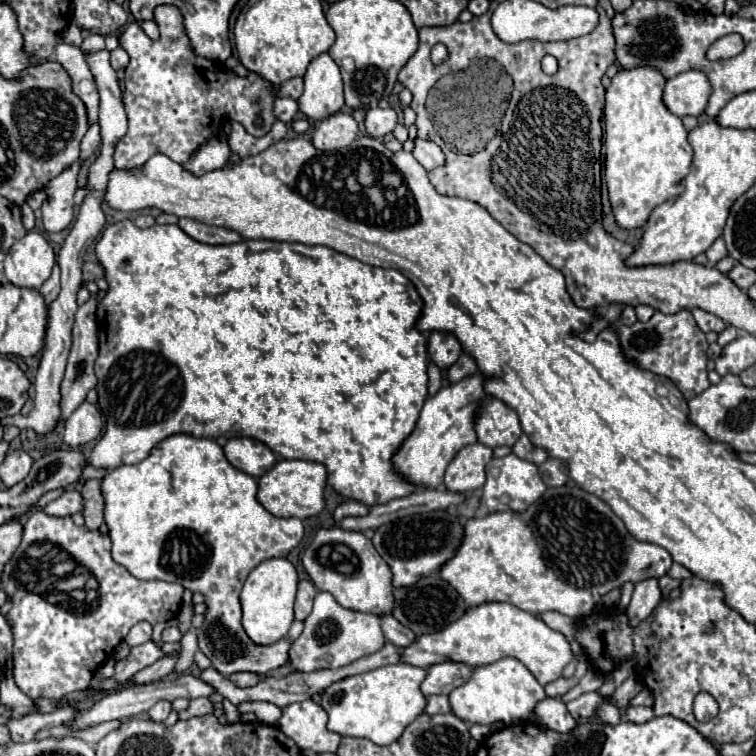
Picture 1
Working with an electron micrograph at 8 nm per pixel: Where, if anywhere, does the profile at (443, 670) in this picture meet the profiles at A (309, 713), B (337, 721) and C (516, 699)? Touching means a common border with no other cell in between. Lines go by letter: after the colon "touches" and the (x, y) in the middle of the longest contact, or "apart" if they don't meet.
A: apart
B: touches (421, 683)
C: touches (461, 683)

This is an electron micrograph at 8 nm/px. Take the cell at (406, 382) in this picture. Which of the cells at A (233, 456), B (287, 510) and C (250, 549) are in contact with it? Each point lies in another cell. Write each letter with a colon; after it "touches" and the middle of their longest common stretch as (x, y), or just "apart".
A: touches (259, 442)
B: touches (313, 462)
C: touches (160, 442)

